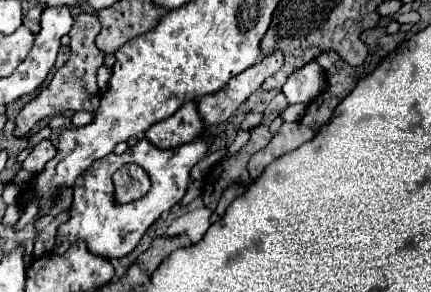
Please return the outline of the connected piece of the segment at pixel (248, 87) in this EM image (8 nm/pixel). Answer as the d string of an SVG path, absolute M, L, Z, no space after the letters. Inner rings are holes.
M281 52L263 56L261 62L257 62L257 66L251 66L249 70L245 70L245 74L231 78L227 86L223 86L219 92L213 92L197 100L197 110L205 126L215 126L225 122L281 66L283 66Z

